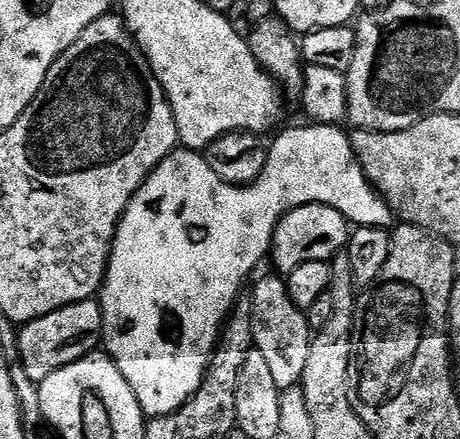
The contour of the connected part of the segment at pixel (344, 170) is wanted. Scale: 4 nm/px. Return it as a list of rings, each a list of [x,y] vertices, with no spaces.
[[[322,123],[304,125],[305,127],[289,127],[277,140],[267,147],[265,157],[265,168],[263,173],[253,183],[246,183],[243,187],[237,187],[233,183],[225,183],[207,165],[204,154],[188,149],[178,149],[172,151],[163,162],[154,169],[147,181],[133,195],[133,200],[127,205],[123,213],[120,225],[117,226],[117,236],[113,239],[113,246],[109,253],[109,268],[105,271],[105,281],[101,284],[99,292],[99,302],[103,313],[103,347],[113,364],[123,373],[127,385],[131,385],[131,393],[139,401],[143,413],[147,417],[158,415],[170,415],[180,409],[183,404],[191,398],[199,389],[203,381],[205,371],[209,368],[209,358],[213,356],[213,348],[217,345],[217,340],[221,334],[221,328],[225,325],[225,320],[229,318],[229,312],[233,310],[234,303],[237,302],[242,294],[241,286],[245,283],[245,278],[260,265],[266,262],[273,246],[273,234],[277,228],[277,222],[281,220],[288,211],[294,211],[296,207],[302,207],[308,203],[322,203],[339,213],[349,220],[350,224],[357,227],[383,227],[392,228],[395,223],[393,210],[387,205],[387,201],[379,194],[373,186],[369,184],[368,177],[363,173],[355,153],[351,149],[351,141],[346,132],[341,132],[340,126],[328,127]]]

